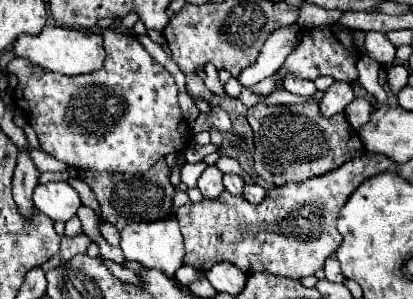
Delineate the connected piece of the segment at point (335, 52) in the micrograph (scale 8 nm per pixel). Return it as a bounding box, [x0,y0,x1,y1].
[275,23,361,89]

